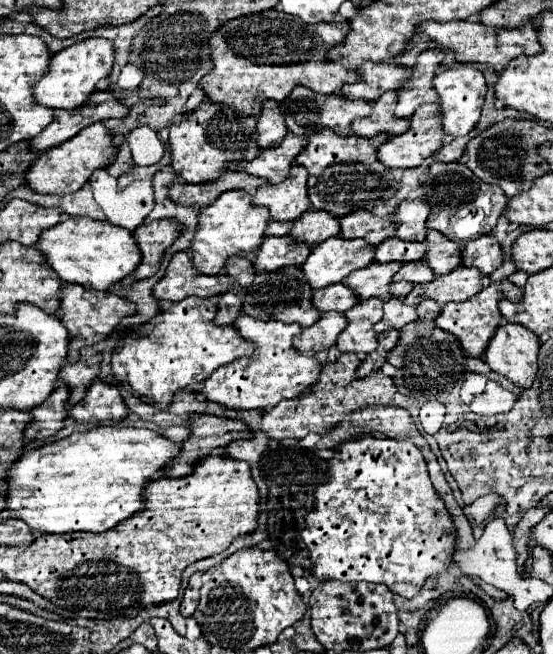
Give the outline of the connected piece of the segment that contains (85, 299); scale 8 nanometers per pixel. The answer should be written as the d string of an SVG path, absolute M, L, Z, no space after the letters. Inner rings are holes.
M65 285L61 289L61 311L59 317L65 323L65 327L69 329L71 335L71 343L69 343L69 355L67 361L69 363L77 363L79 361L79 351L87 345L93 345L105 337L109 337L117 325L121 323L123 317L127 315L135 315L135 303L131 303L129 299L121 299L113 293L105 293L105 291L89 291L83 289L81 285Z

